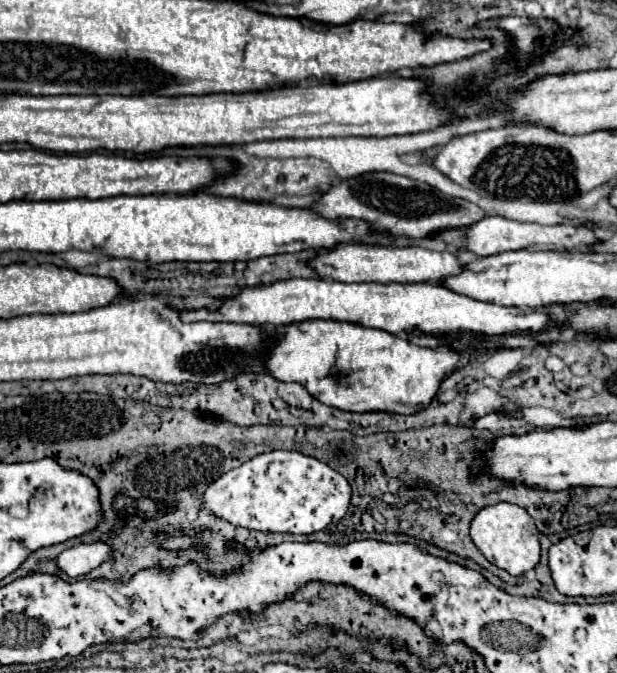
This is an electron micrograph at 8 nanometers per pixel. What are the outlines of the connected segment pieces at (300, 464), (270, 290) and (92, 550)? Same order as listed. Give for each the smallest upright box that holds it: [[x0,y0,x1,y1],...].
[[204,451,350,533],[180,279,548,335],[56,543,110,579]]

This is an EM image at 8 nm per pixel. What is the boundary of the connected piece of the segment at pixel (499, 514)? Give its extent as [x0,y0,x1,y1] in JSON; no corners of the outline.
[470,503,540,575]

